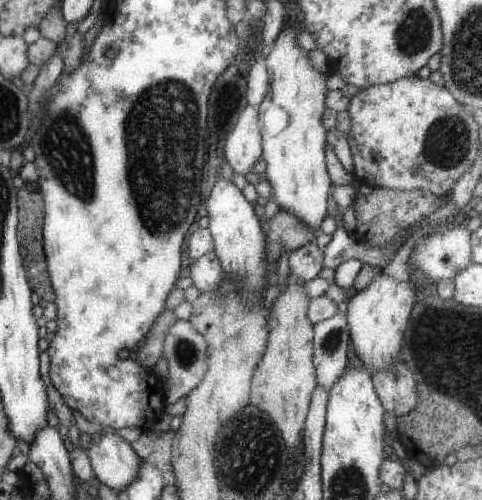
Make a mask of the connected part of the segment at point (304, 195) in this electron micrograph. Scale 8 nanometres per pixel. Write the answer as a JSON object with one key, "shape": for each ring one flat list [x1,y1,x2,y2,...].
{"shape":[[299,24,283,28,271,52,264,58,269,88,257,110,261,140,259,157,266,164,263,173,271,190,269,200,277,204,279,211,289,216,293,214,311,232,311,241,315,241,315,232,327,216,331,191,323,152,326,130,321,124,321,114,326,110,325,80,328,75,311,68,308,52,295,42,300,31]]}

